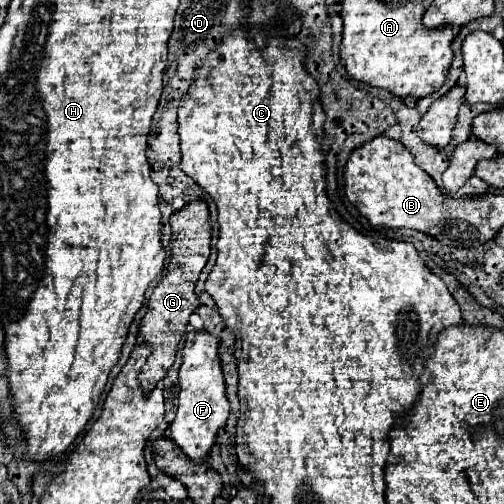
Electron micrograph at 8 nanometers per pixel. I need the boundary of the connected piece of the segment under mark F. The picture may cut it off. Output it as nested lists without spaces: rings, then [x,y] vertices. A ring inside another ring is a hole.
[[[190,331],[182,349],[182,365],[178,371],[178,411],[170,423],[170,439],[192,459],[194,463],[204,463],[218,429],[226,423],[230,413],[230,403],[226,397],[226,383],[218,359],[218,337],[206,331]]]

